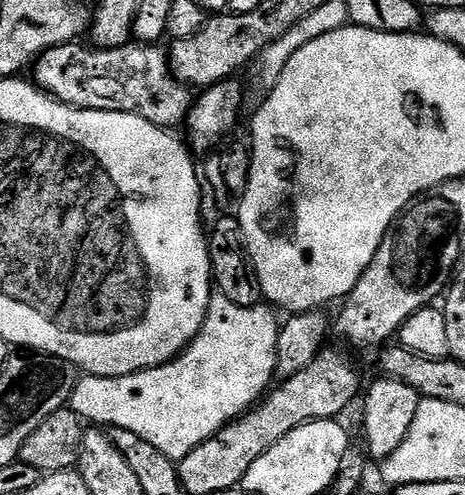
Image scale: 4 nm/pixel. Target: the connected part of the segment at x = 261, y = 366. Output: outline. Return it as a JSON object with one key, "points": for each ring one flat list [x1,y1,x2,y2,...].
{"points":[[211,292,202,329,197,339,180,356,173,357,163,365,123,377,79,376,68,408,91,426,133,431,140,435,140,439,152,443,156,451,164,451,168,459,176,463,182,461,193,449,200,447,200,443,216,436,225,425,238,420,251,407,257,406,271,388,270,380,275,380,278,371,276,355,280,325,277,320,266,321,266,309,265,304,255,305,253,309,240,307,222,293]]}

